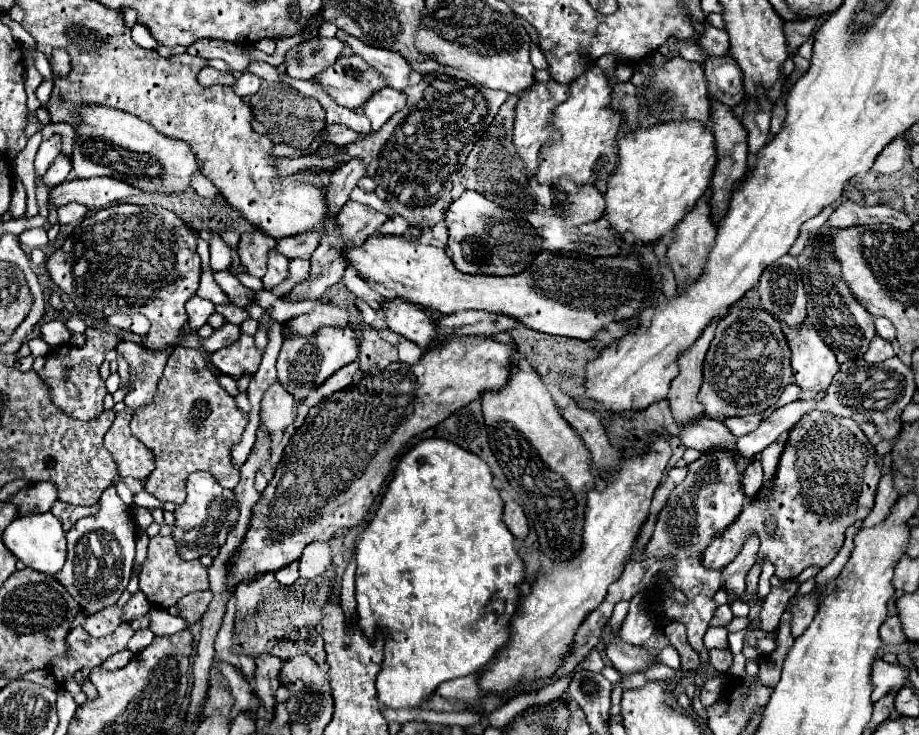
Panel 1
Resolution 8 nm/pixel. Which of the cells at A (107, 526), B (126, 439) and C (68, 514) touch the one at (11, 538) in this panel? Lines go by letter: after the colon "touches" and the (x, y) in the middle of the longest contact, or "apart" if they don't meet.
A: touches (66, 555)
B: apart
C: touches (58, 520)

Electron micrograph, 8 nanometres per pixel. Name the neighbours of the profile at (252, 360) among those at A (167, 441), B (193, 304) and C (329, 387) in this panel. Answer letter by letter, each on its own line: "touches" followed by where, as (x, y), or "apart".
A: touches (212, 364)
B: apart
C: apart

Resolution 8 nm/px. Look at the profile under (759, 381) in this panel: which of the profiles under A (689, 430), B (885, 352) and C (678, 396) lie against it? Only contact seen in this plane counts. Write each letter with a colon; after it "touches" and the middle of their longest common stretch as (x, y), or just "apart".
A: touches (713, 418)
B: apart
C: touches (702, 370)

